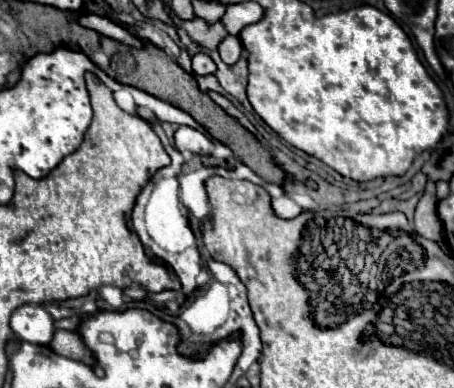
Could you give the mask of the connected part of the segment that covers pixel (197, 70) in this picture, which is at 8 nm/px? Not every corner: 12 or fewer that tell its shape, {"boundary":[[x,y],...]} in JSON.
{"boundary":[[204,52],[192,58],[194,74],[216,72],[214,60]]}

